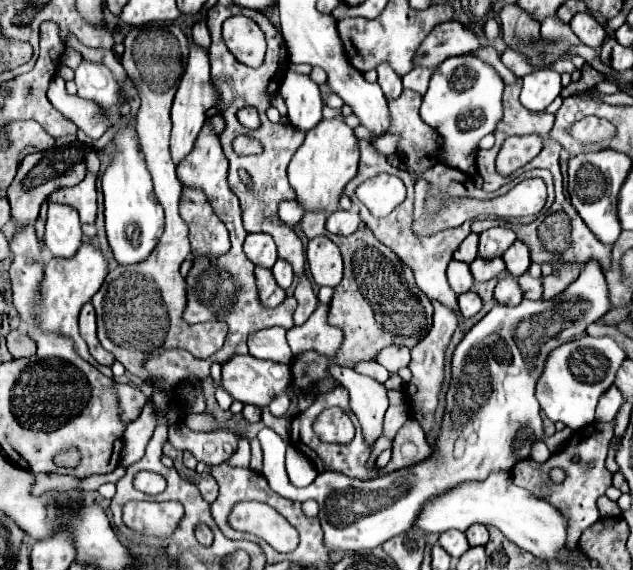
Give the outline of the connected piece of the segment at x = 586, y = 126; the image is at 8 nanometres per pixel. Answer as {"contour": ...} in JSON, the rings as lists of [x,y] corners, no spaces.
{"contour":[[[586,117],[572,125],[572,135],[582,145],[590,145],[590,143],[600,143],[600,141],[612,139],[616,135],[616,127],[612,123],[608,123],[606,119]]]}

